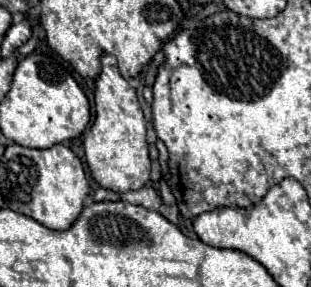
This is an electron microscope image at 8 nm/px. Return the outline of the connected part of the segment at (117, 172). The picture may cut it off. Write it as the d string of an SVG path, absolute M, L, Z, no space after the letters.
M102 53L100 63L102 69L96 77L96 91L94 91L96 119L90 127L90 133L84 135L86 163L92 171L94 181L100 187L112 189L116 193L142 189L150 179L150 157L148 157L144 113L140 109L136 91L120 75L116 57L110 53Z

